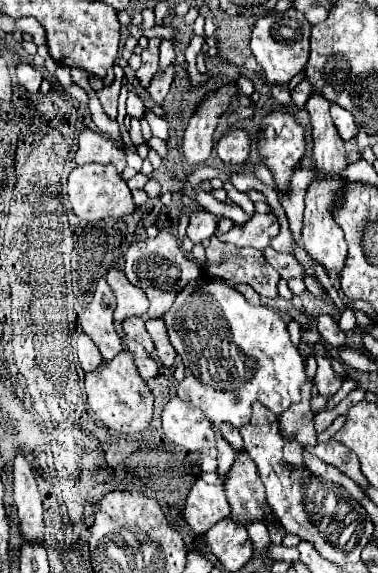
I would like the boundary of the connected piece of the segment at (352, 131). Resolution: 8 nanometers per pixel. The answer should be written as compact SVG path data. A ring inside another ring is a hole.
M331 105L331 117L333 117L333 123L341 135L343 141L349 141L357 135L357 127L355 127L355 121L353 121L353 115L339 107L339 105Z

